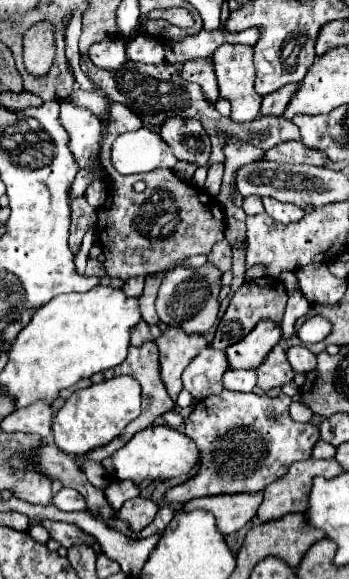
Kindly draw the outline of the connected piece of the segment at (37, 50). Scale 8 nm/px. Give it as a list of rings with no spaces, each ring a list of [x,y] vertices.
[[[49,22],[34,24],[24,34],[24,64],[28,72],[44,76],[54,61],[56,52],[54,28]]]

